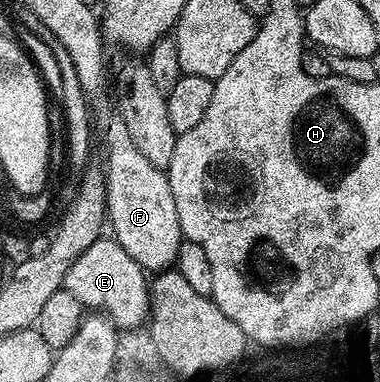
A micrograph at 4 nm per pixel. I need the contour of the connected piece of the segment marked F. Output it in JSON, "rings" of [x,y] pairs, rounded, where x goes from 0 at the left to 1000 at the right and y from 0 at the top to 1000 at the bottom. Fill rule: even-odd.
{"rings":[[[295,301],[276,317],[266,338],[266,369],[276,377],[276,555],[282,560],[282,589],[292,602],[300,631],[311,631],[384,709],[432,709],[463,686],[471,668],[471,647],[482,628],[476,597],[471,594],[471,552],[461,552],[461,510],[450,510],[445,487],[445,458],[437,445],[408,437],[408,427],[392,424],[355,374],[345,374],[345,353],[316,301]]]}

